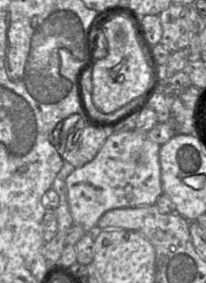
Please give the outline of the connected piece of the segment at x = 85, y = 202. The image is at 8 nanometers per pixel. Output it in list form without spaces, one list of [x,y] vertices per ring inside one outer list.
[[[134,130],[112,132],[95,158],[75,168],[65,180],[74,224],[82,226],[85,232],[95,232],[99,219],[109,210],[154,205],[163,194],[160,146],[147,133]]]

